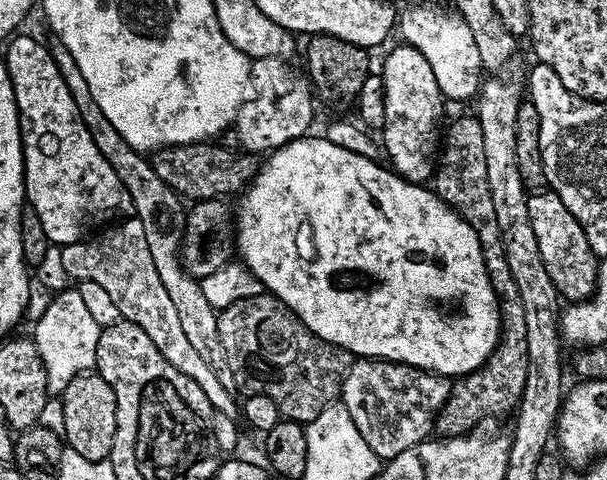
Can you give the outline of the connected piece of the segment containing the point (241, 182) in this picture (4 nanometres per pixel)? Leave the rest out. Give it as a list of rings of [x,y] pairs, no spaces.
[[[213,141],[189,142],[183,146],[165,146],[163,150],[155,150],[152,163],[156,175],[186,200],[204,198],[225,199],[226,194],[241,195],[242,191],[253,182],[258,174],[260,158],[257,154],[243,152],[241,149],[229,150],[226,146],[214,146]]]

